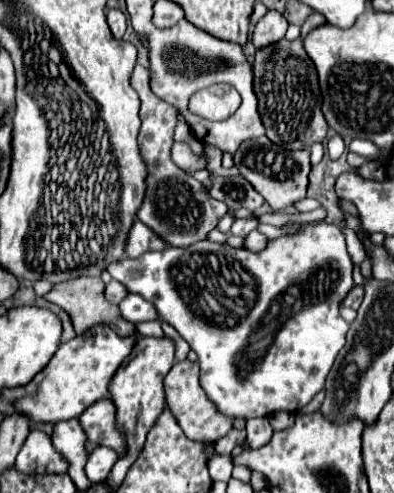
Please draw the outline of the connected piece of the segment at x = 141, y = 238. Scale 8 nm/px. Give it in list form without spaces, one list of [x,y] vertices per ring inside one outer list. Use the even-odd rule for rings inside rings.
[[[135,221],[135,225],[131,227],[131,237],[127,237],[127,257],[139,257],[145,251],[155,251],[155,249],[165,249],[167,245],[151,231],[147,229],[147,225],[143,225],[141,221]]]

